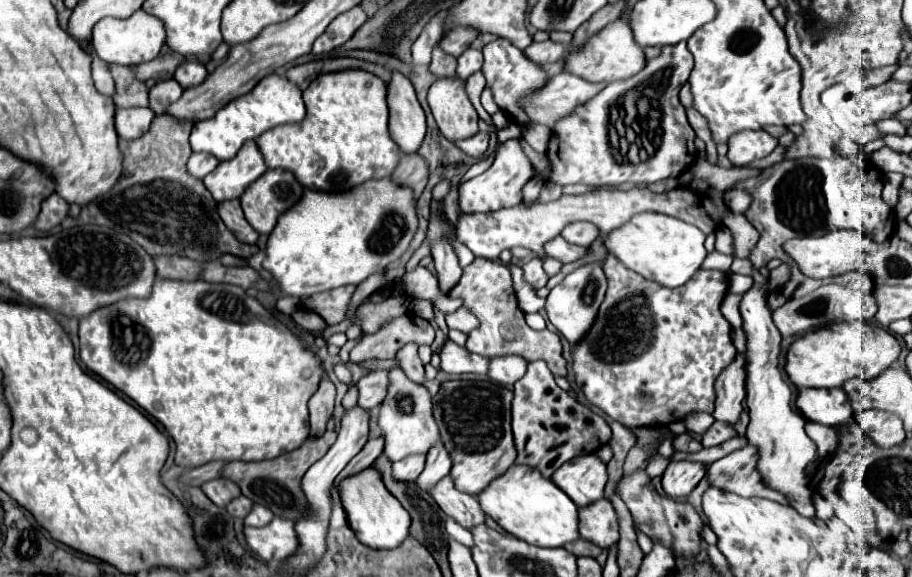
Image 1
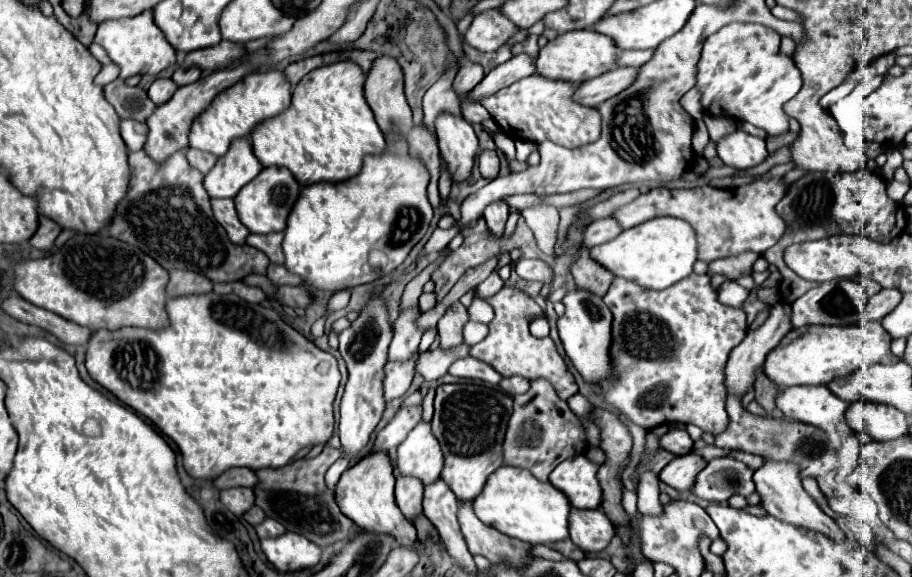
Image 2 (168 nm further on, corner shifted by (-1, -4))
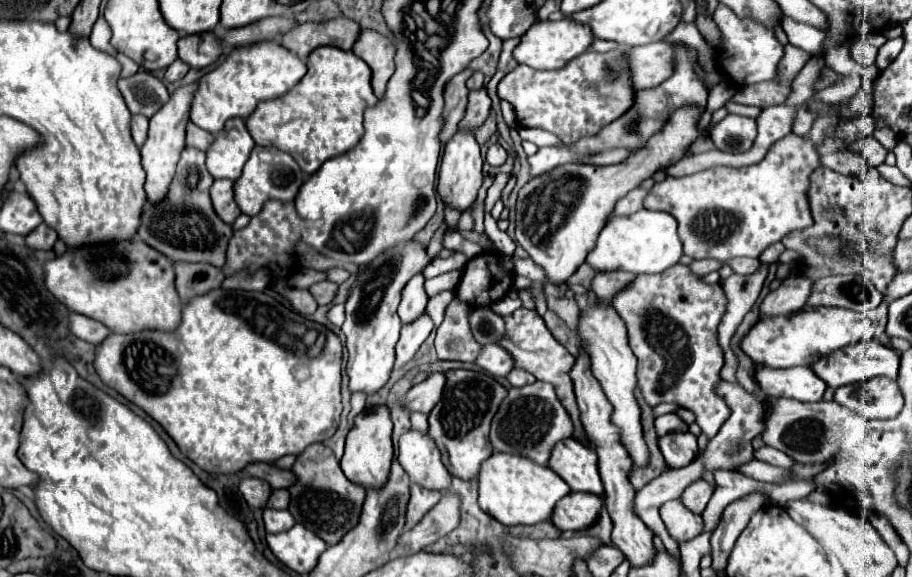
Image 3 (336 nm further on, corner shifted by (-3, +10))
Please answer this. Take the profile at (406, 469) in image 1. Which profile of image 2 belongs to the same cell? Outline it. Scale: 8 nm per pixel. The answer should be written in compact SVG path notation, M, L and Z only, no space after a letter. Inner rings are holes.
M410 476L396 478L396 504L410 522L414 522L416 516L424 512L422 494L424 494L424 486L420 480L410 478Z

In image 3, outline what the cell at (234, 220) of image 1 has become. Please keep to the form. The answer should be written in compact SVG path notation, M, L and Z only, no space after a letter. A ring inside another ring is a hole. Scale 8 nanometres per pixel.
M214 180L212 188L210 188L214 210L226 224L232 224L242 214L238 204L234 202L234 188L232 186L234 184L230 180Z

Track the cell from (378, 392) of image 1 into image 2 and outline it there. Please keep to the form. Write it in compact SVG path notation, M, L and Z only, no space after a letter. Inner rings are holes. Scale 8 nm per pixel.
M416 350L416 356L410 356L408 360L394 360L386 364L386 380L384 380L384 398L392 400L392 398L400 398L406 394L406 390L410 388L410 382L414 378L414 368L418 362L420 350Z

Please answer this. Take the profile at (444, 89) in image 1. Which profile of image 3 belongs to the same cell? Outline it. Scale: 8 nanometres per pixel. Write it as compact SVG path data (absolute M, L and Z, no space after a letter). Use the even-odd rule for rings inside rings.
M458 130L446 144L440 170L438 170L438 194L446 204L452 204L460 208L462 212L474 202L478 188L482 186L482 154L480 154L480 144L476 142L474 132L470 130Z

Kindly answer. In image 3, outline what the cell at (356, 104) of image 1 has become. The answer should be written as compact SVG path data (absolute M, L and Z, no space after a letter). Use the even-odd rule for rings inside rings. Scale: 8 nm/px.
M322 46L306 60L308 72L282 98L260 102L246 118L250 136L258 146L274 146L288 152L302 172L316 172L326 160L350 152L364 136L362 114L378 100L370 86L370 68L354 52Z

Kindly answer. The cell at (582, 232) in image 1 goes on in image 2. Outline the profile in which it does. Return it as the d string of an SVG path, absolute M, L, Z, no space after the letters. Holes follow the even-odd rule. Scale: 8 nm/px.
M602 218L596 220L588 226L586 234L584 234L584 246L596 246L602 242L608 242L612 238L616 238L622 232L620 224L616 224L616 218Z

